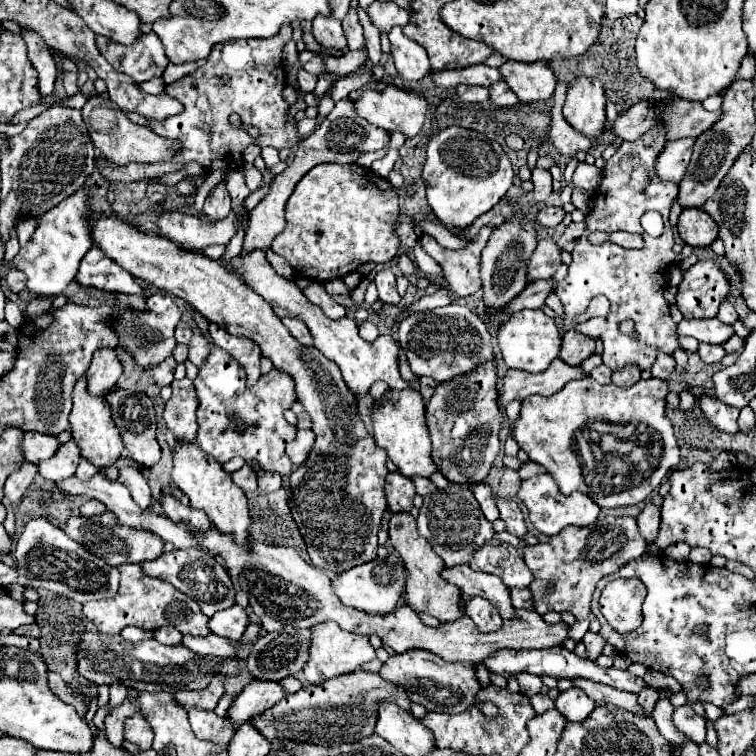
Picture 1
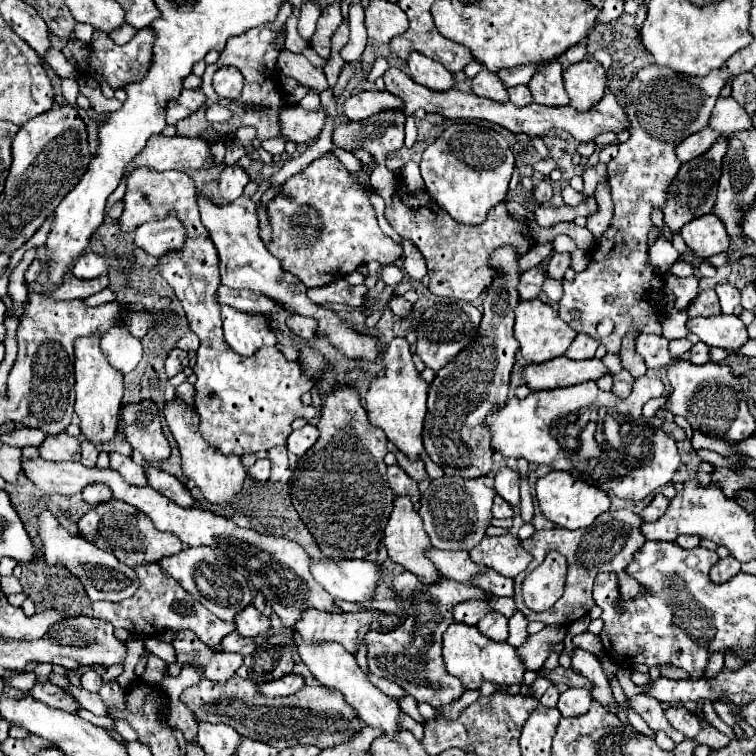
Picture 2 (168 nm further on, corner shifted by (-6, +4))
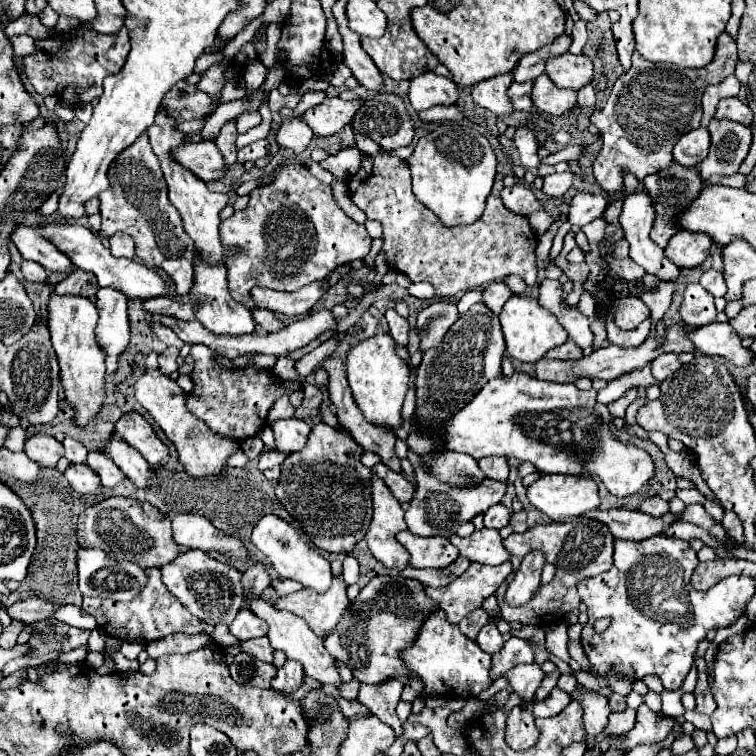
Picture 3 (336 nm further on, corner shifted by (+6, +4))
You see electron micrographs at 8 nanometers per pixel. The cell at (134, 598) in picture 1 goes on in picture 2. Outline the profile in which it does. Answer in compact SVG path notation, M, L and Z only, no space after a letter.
M142 563L134 567L134 571L140 581L138 591L120 603L96 601L92 605L94 617L106 619L114 627L124 627L134 635L158 635L166 629L188 629L194 631L198 639L208 647L216 647L222 641L222 637L234 631L234 623L222 621L216 615L212 615L200 601L192 599L188 591L184 591L168 573L164 573L158 567L158 563Z

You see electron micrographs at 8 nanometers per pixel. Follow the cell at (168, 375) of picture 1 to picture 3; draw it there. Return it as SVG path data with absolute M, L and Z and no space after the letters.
M168 347L168 349L158 357L158 363L160 363L160 371L162 371L162 373L170 375L170 373L178 371L178 363L176 363L178 353L180 353L180 351L178 351L176 347Z

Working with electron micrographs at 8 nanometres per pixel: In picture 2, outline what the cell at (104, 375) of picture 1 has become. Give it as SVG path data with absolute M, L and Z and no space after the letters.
M112 327L100 339L100 349L106 355L112 367L118 367L122 375L128 375L136 369L138 361L142 359L142 345L134 339L126 327Z

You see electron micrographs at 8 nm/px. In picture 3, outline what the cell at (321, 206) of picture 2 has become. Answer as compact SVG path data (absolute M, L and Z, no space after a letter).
M292 163L276 169L274 183L266 187L256 187L250 193L248 207L236 211L230 219L220 223L220 241L224 241L224 251L236 249L234 255L226 257L228 269L228 291L232 299L240 305L252 309L250 287L262 285L274 291L294 293L300 287L328 277L336 267L352 263L354 259L364 259L370 251L372 237L366 233L364 225L354 223L334 201L330 185L322 185L304 165Z

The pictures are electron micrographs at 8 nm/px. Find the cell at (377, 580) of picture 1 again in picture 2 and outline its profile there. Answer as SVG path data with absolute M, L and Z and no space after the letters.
M324 559L312 561L312 575L334 599L368 603L376 597L384 567L366 559Z

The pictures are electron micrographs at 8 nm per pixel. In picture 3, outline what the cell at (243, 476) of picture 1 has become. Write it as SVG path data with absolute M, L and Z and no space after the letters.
M270 449L270 451L266 451L266 453L260 457L258 469L260 469L260 471L266 471L266 469L270 469L270 467L276 467L276 465L280 465L286 457L288 457L288 455L282 455L280 451Z

